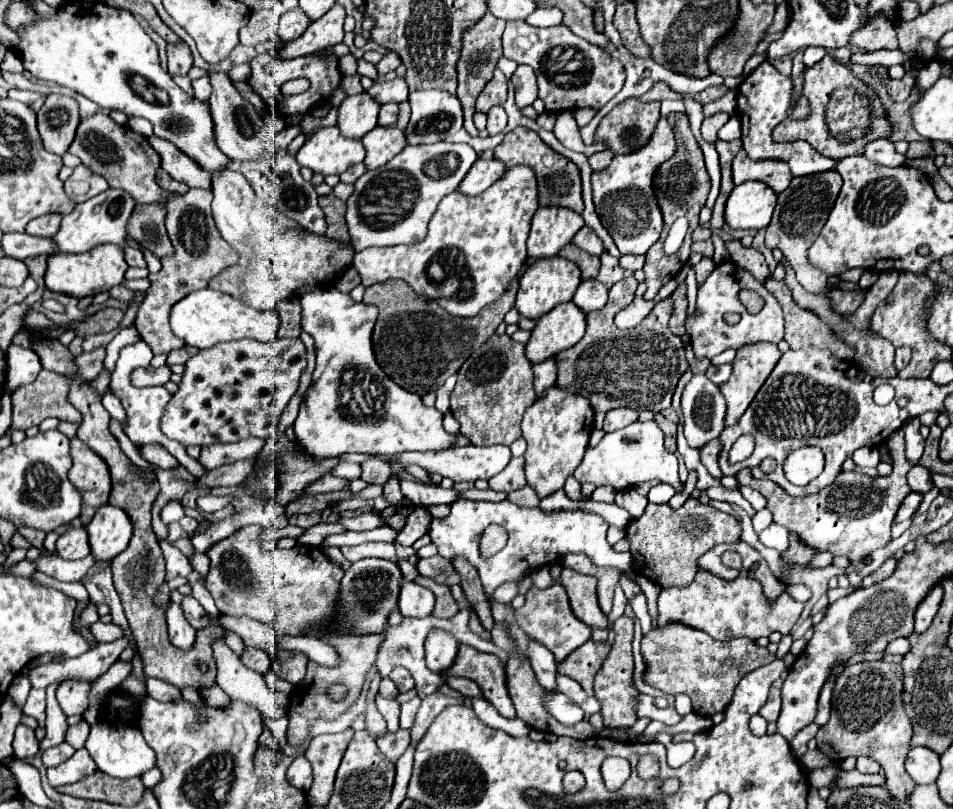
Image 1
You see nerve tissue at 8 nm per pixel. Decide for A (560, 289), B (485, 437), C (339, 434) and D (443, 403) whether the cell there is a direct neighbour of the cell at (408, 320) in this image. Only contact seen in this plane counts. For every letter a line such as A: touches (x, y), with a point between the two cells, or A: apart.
A: touches (516, 292)
B: touches (474, 351)
C: touches (375, 354)
D: touches (445, 381)

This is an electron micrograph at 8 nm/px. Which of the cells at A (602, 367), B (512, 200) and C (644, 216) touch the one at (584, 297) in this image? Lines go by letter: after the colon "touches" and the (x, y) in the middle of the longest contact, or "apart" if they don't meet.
A: touches (603, 306)
B: apart
C: apart

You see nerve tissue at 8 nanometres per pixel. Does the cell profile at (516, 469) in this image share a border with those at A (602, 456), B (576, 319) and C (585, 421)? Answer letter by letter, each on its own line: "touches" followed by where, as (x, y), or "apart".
A: apart
B: apart
C: touches (524, 470)

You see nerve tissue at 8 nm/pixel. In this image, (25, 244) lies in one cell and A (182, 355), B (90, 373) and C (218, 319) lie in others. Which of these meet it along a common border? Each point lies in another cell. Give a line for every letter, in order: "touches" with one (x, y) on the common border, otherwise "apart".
A: apart
B: apart
C: apart

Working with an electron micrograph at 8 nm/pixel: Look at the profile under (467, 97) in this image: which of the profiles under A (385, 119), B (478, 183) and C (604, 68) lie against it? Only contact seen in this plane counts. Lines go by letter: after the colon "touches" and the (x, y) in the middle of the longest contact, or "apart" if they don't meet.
A: apart
B: apart
C: touches (501, 38)

